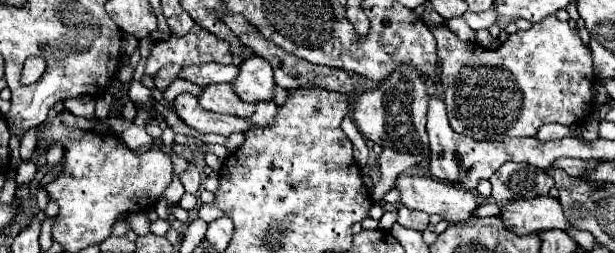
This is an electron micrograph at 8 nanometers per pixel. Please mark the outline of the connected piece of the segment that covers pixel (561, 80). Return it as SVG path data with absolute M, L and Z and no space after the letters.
M548 16L528 30L518 30L510 34L508 42L498 50L482 48L476 42L462 42L444 24L430 26L438 42L438 58L442 60L442 86L446 92L444 104L448 110L448 120L454 132L472 136L476 140L504 140L514 136L534 136L538 128L546 122L558 124L580 124L580 120L592 110L592 56L590 48L582 44L578 30L570 28L568 22Z

